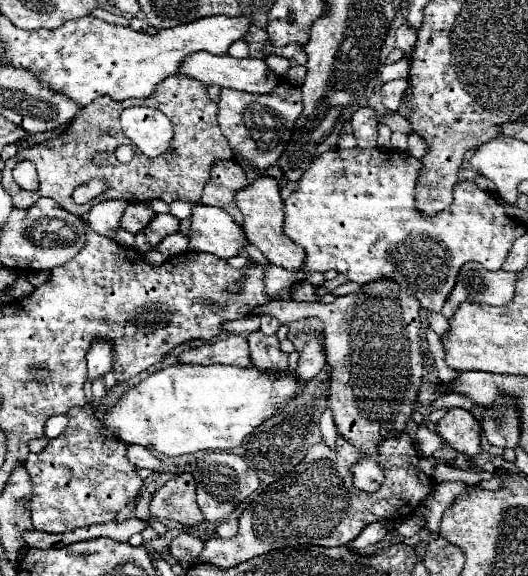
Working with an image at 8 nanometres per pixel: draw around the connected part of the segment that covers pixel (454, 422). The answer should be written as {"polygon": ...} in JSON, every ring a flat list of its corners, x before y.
{"polygon":[[463,408,447,410,435,428,437,428,437,434,445,442,449,442,457,452,475,456,481,450,479,446,481,426,475,420,475,416]]}

